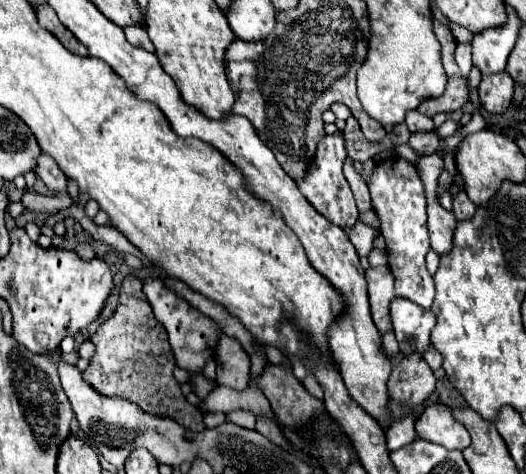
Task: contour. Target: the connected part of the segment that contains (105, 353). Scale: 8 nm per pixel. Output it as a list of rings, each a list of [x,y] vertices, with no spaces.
[[[127,275],[123,279],[115,313],[111,319],[103,321],[91,337],[95,353],[89,359],[89,367],[83,371],[83,379],[95,391],[101,391],[101,395],[127,399],[139,407],[145,407],[145,411],[153,411],[153,415],[173,417],[189,431],[203,431],[203,413],[199,407],[191,407],[185,401],[181,387],[173,377],[175,359],[167,341],[167,331],[155,319],[141,287],[143,285],[135,275]]]

